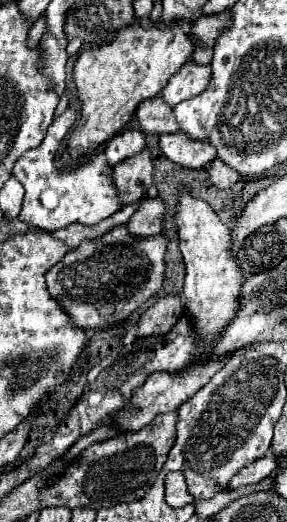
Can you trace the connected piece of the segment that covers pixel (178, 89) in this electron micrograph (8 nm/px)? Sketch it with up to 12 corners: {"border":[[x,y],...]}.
{"border":[[187,61],[161,91],[175,107],[207,89],[211,67]]}

